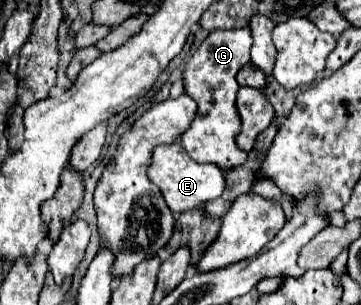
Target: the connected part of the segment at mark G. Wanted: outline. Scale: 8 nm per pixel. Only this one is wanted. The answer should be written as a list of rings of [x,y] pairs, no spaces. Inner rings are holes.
[[[248,27],[212,31],[184,69],[184,87],[186,93],[198,103],[198,111],[196,119],[180,141],[196,163],[214,163],[222,171],[230,171],[246,161],[246,153],[234,143],[234,137],[240,133],[240,117],[236,115],[238,83],[234,77],[250,61],[250,45],[252,37]]]

